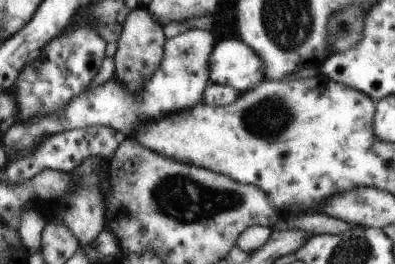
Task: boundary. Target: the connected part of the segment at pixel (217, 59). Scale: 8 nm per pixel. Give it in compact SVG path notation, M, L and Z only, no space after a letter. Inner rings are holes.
M220 39L209 56L209 78L244 93L265 79L265 64L242 40Z

